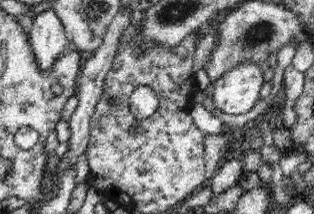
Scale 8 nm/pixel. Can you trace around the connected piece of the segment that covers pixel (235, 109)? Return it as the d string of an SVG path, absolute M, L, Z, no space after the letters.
M251 61L226 71L213 83L211 97L216 110L228 115L242 115L252 110L265 83L262 72L261 63Z

